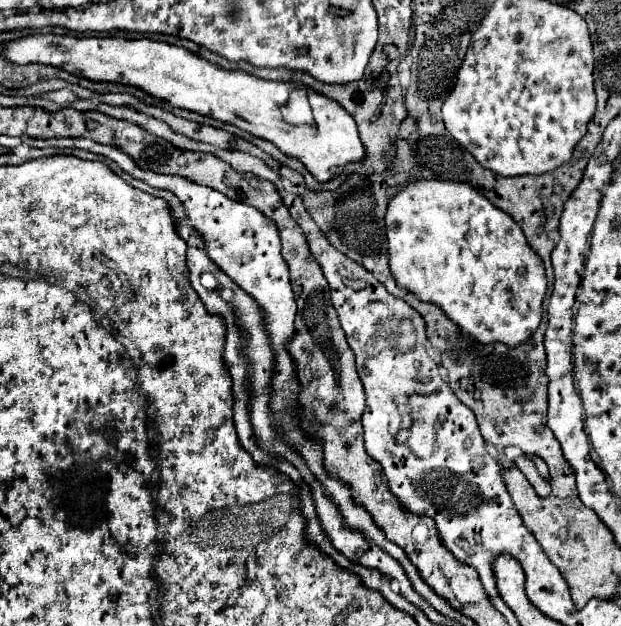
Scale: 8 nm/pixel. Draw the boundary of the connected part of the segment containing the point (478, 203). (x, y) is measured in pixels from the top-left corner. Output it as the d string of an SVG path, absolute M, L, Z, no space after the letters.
M414 181L388 203L384 221L388 267L396 285L410 291L420 301L440 305L464 335L470 335L482 345L502 341L512 347L522 345L532 337L542 321L542 261L528 245L522 229L512 223L504 211L498 211L482 193L460 181Z

